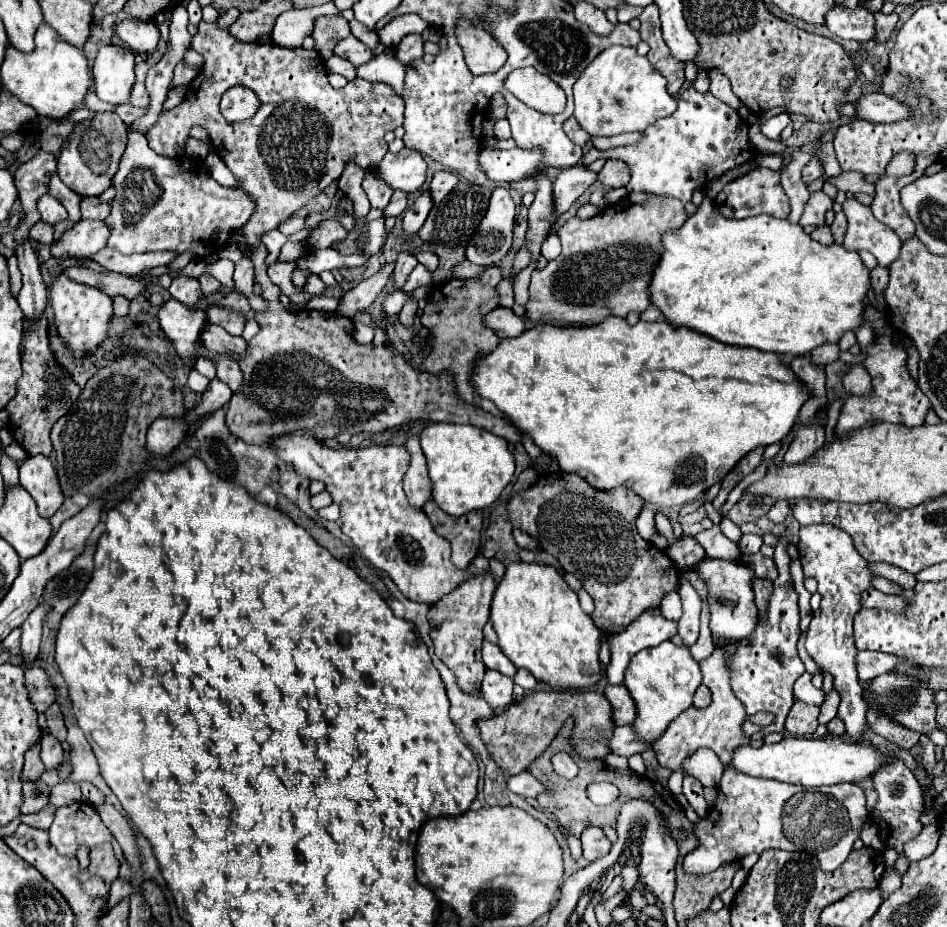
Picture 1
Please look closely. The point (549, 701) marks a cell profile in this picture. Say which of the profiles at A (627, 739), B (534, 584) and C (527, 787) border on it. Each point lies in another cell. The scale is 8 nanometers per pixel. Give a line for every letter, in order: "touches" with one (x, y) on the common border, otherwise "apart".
A: touches (610, 739)
B: touches (572, 689)
C: touches (518, 772)

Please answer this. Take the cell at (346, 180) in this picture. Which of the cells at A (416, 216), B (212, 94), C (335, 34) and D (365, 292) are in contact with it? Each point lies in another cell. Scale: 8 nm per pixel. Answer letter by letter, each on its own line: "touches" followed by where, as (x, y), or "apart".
A: apart
B: touches (355, 165)
C: apart
D: apart

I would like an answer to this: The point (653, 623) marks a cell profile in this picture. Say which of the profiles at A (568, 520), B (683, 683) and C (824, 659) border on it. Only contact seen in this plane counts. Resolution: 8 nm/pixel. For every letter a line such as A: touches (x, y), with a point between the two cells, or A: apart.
A: touches (634, 619)
B: touches (638, 652)
C: apart

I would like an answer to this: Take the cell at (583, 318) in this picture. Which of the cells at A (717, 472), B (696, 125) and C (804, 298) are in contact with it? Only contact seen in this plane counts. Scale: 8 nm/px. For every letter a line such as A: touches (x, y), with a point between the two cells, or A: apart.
A: touches (581, 326)
B: touches (658, 194)
C: touches (659, 257)

